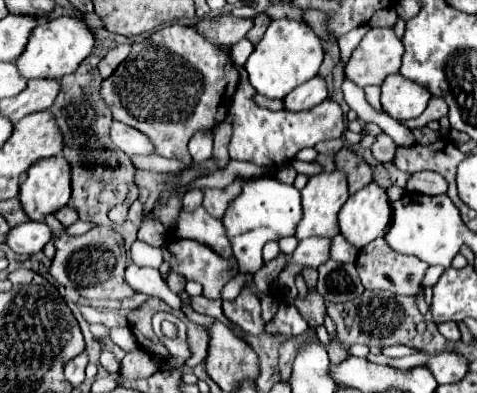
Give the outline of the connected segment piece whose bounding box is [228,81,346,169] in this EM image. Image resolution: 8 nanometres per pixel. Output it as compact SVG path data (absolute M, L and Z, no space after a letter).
M243 81L233 95L233 105L229 109L229 115L233 119L233 137L228 145L232 160L249 161L267 169L281 169L295 159L297 151L305 147L315 147L319 141L339 139L346 130L343 111L333 99L325 99L313 109L293 113L285 109L269 111L265 107L259 107L253 101L253 93L255 89L251 87L251 83Z

